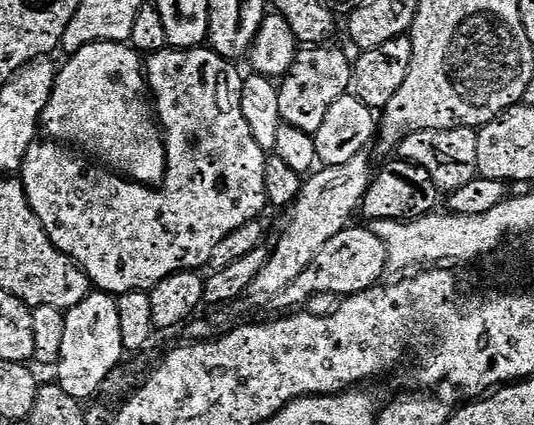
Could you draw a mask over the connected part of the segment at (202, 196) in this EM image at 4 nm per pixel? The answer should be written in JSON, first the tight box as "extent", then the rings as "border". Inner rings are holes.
{"extent":[19,48,269,296],"border":[[[166,48],[158,50],[156,54],[148,55],[147,81],[152,97],[159,107],[159,118],[163,123],[163,133],[165,135],[165,181],[156,188],[144,186],[142,182],[132,181],[104,165],[90,160],[84,153],[52,140],[38,140],[27,152],[25,163],[19,171],[19,180],[25,185],[25,195],[35,212],[35,216],[39,216],[39,220],[45,225],[45,231],[51,240],[51,244],[55,244],[55,248],[59,248],[67,257],[72,258],[84,270],[90,283],[98,291],[114,296],[120,296],[132,290],[148,292],[153,289],[155,284],[159,284],[159,280],[167,280],[167,276],[171,276],[175,272],[180,270],[200,271],[201,266],[214,261],[215,248],[219,248],[219,244],[223,244],[223,240],[227,240],[227,236],[231,236],[237,228],[243,228],[249,222],[258,221],[262,217],[261,213],[267,210],[269,200],[267,184],[265,183],[267,151],[257,143],[251,132],[251,124],[247,124],[247,116],[243,116],[245,78],[233,66],[236,65],[230,59],[224,58],[222,54],[217,54],[211,48],[194,48],[191,50]]]}

